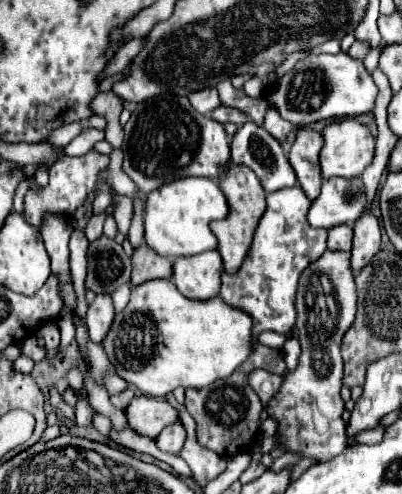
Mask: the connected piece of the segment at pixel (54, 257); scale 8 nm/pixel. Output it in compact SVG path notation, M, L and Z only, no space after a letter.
M46 216L46 230L40 230L48 256L52 260L52 272L58 274L58 278L62 278L62 300L74 310L76 308L76 294L72 290L72 278L70 278L70 268L68 268L68 258L70 258L70 250L68 250L68 238L70 238L72 226L66 218L60 216Z

